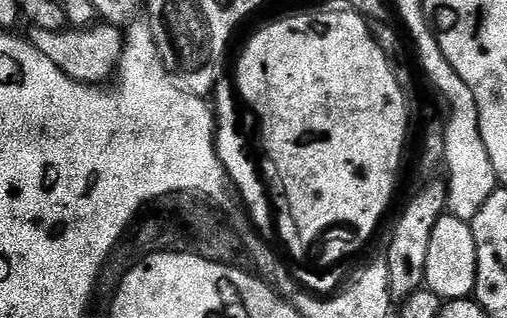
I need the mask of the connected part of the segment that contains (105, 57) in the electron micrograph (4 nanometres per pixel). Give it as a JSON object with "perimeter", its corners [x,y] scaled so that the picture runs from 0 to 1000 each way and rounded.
{"perimeter":[[[187,72],[172,91],[132,85],[118,97],[87,97],[61,88],[57,101],[55,126],[71,148],[71,160],[79,160],[79,173],[89,173],[93,186],[103,186],[103,198],[110,198],[110,211],[118,211],[118,223],[126,223],[126,236],[134,236],[144,255],[162,267],[199,270],[227,239],[245,138],[245,104],[235,82]]]}

